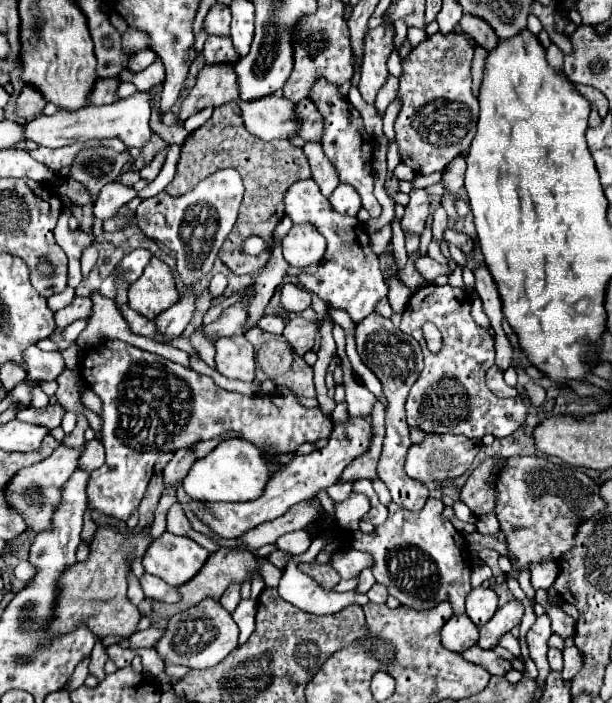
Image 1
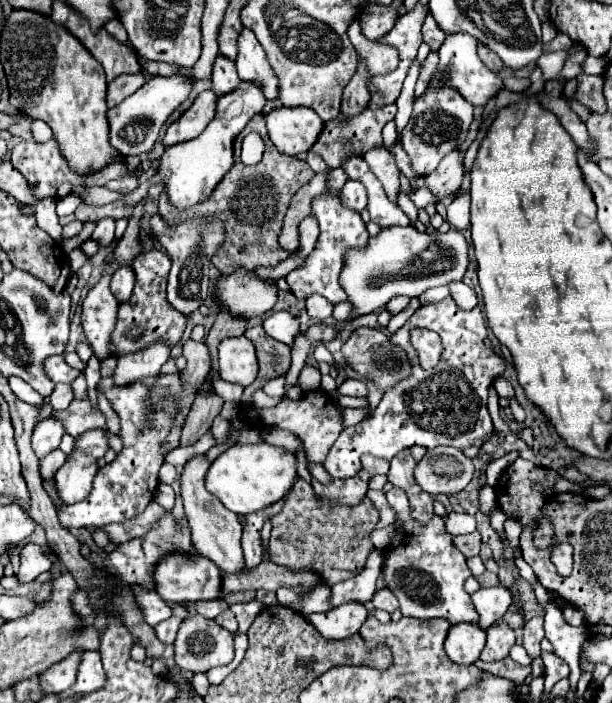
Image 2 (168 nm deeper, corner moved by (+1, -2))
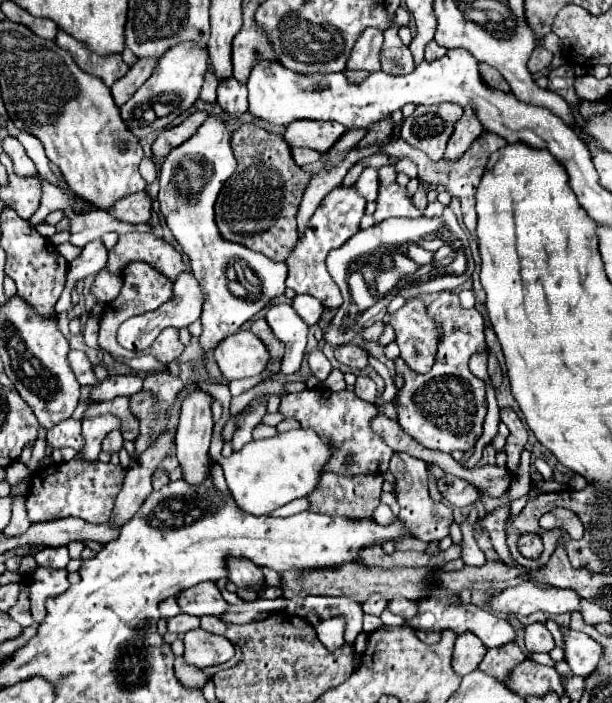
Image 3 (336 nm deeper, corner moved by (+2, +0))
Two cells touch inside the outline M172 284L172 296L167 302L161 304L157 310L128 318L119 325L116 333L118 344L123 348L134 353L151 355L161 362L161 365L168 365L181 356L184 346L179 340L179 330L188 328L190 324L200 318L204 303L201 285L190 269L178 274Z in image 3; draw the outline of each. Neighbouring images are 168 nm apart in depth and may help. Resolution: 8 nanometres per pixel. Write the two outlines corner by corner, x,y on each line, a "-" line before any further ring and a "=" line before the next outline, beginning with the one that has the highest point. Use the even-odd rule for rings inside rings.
189,269
178,274
177,277
174,278
174,281
172,281
172,284
171,298
169,298
167,302
164,302
164,304
161,304
157,310
138,314
137,316
128,318
128,320
125,320
125,322
119,325
116,333
118,344
127,350
141,354
158,338
159,333
161,333
164,328
188,328
190,324
193,324
193,322
200,318
204,296
201,291
201,285
192,271
=
172,327
164,328
158,338
141,354
153,356
161,362
161,365
168,365
171,361
178,359
184,350
184,346
179,340
179,330

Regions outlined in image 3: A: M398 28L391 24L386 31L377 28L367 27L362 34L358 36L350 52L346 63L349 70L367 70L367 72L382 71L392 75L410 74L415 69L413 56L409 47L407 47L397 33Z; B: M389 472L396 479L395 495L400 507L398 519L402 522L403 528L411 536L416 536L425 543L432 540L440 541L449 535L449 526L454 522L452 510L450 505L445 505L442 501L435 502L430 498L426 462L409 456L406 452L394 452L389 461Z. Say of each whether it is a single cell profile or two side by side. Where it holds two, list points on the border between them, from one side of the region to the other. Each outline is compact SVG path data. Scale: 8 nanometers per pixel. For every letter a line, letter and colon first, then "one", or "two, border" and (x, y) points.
A: two, border (384, 31), (379, 51), (380, 70)
B: one

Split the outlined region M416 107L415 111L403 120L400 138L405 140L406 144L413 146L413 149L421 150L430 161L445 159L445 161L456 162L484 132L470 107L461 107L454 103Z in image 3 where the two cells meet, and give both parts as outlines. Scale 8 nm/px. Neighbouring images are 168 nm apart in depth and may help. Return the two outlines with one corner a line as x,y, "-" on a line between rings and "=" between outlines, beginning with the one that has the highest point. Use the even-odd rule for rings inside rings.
443,103
435,105
417,105
415,111
403,120
400,129
400,138
413,149
421,150
430,161
443,159
449,137
454,132
456,124
464,114
464,107
454,103
=
464,107
464,114
460,121
457,122
453,134
449,137
443,159
445,161
456,162
461,158
465,151
480,138
484,132
481,123
478,123
474,117
473,110
470,107

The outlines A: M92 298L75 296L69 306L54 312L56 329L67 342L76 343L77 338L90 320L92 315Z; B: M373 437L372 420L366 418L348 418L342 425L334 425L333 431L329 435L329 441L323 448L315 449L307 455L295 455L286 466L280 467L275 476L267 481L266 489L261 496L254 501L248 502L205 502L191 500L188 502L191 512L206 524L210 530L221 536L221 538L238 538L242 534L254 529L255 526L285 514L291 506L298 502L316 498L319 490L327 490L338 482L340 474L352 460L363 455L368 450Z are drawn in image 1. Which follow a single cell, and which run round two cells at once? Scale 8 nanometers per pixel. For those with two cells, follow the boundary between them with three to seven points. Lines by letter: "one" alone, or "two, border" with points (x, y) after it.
A: two, border (89, 317), (77, 318), (68, 323), (61, 331)
B: one

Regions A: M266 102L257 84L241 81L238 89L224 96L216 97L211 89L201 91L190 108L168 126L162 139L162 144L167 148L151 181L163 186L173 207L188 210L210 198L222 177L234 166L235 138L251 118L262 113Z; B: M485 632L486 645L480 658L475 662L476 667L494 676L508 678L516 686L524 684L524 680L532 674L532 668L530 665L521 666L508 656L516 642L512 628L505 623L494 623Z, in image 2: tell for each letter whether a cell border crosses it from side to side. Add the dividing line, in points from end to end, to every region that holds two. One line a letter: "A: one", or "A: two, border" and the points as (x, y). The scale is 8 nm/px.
A: two, border (217, 97), (214, 115), (204, 129), (191, 139), (174, 143), (167, 147)
B: two, border (507, 657), (495, 661), (479, 659)

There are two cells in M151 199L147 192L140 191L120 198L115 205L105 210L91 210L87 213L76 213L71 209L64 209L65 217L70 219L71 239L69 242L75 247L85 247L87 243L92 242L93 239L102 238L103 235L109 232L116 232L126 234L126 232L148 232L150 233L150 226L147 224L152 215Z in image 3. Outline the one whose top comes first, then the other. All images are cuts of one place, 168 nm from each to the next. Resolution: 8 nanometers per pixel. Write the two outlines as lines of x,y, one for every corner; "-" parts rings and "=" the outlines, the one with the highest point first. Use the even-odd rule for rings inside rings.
140,191
120,198
106,210
110,216
129,224
148,223
152,215
151,199
147,192
=
64,209
65,217
70,219
71,239
69,242
75,247
85,247
93,239
102,238
109,232
126,234
126,232
148,232
150,226
147,223
129,224
119,222
110,216
105,210
91,210
87,213
76,213
71,209

